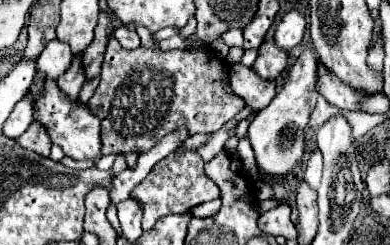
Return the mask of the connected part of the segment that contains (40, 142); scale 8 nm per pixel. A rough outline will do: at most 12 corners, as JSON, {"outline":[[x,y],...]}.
{"outline":[[39,122],[17,138],[21,146],[49,156],[49,134]]}

